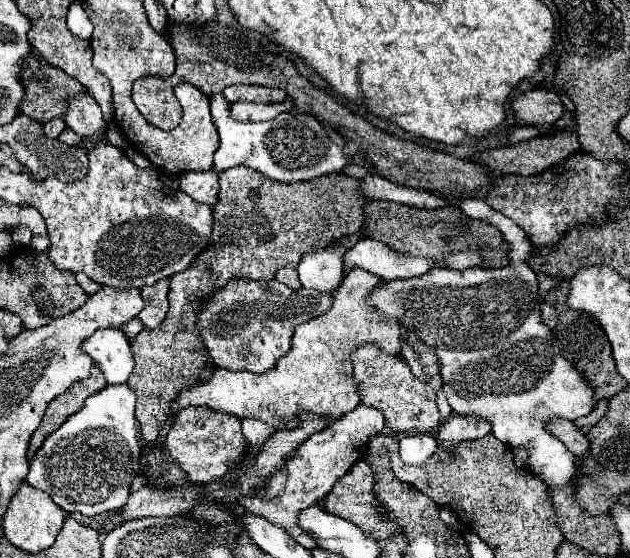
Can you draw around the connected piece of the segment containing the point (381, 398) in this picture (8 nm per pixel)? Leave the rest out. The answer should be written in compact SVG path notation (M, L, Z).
M362 344L354 354L354 378L358 382L360 404L376 408L384 414L388 426L396 434L406 432L434 432L440 426L440 414L436 406L436 390L432 384L418 380L408 364L400 356L388 356L380 346Z

